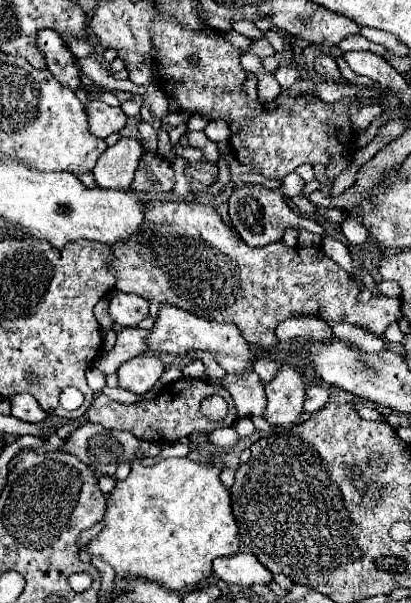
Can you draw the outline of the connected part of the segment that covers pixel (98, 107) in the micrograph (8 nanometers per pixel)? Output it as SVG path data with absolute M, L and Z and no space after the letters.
M93 100L87 104L89 128L99 138L107 138L113 132L119 132L127 124L127 116L121 106L109 106L101 100Z

